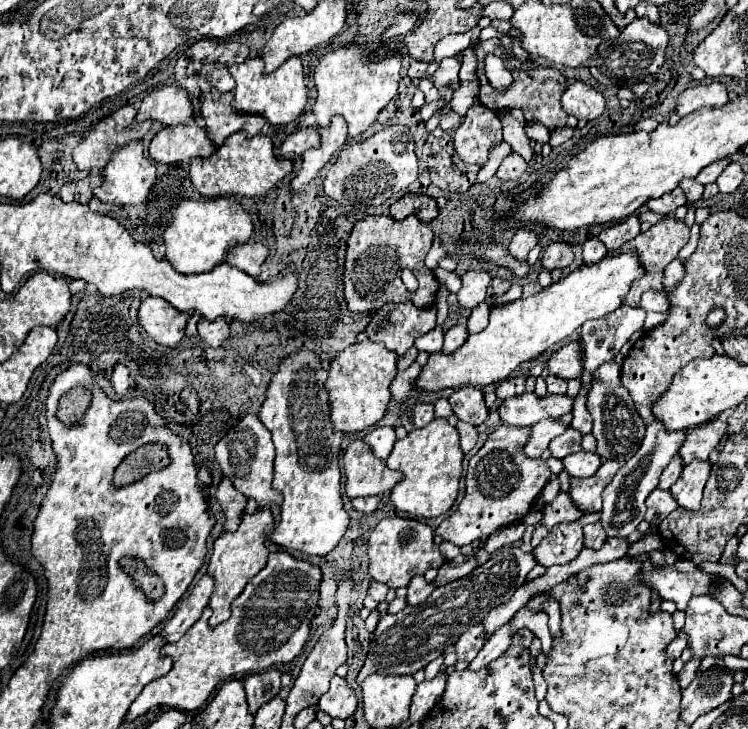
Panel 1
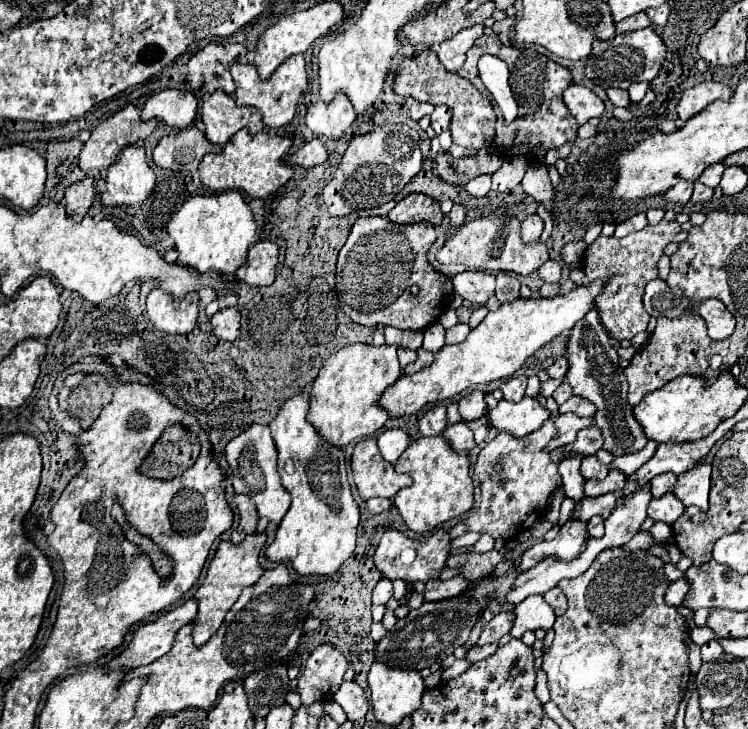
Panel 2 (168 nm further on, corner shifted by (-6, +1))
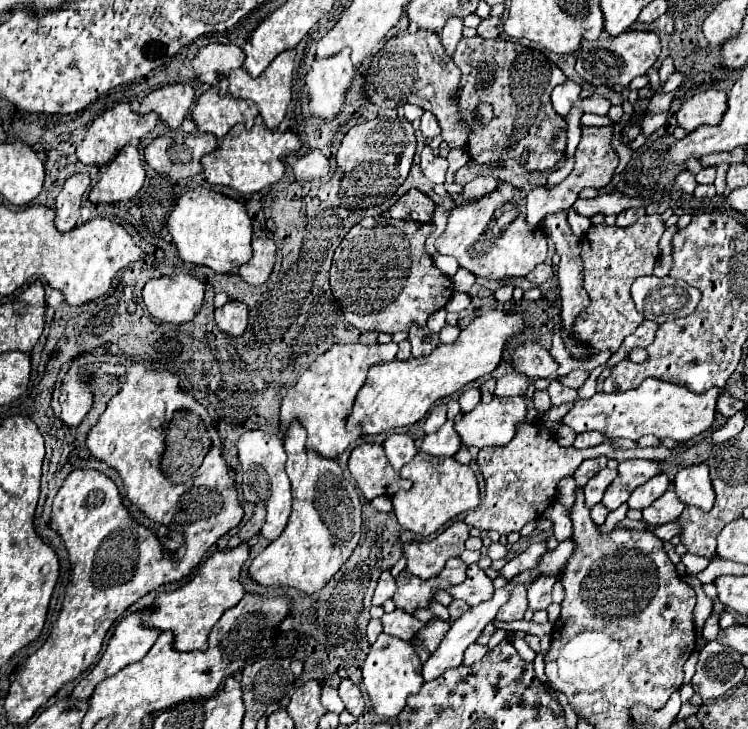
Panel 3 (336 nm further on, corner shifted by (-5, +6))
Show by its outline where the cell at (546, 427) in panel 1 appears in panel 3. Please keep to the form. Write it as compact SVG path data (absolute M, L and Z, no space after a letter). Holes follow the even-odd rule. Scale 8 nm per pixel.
M646 379L640 387L624 393L596 393L592 399L578 399L564 415L562 423L570 425L576 433L600 431L608 439L624 437L636 441L638 437L650 433L656 437L670 437L674 441L688 441L690 437L712 427L718 395L718 387L696 395L690 389L670 381Z

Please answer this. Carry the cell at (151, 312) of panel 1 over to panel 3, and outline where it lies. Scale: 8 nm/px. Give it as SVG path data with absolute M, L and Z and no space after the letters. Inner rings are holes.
M186 273L150 279L144 285L142 297L152 317L162 322L184 324L192 321L202 307L204 283Z

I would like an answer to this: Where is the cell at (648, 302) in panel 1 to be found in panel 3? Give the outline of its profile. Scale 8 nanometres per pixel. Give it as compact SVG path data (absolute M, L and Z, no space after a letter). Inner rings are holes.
M648 275L632 283L632 299L644 319L664 323L694 313L702 293L682 279Z

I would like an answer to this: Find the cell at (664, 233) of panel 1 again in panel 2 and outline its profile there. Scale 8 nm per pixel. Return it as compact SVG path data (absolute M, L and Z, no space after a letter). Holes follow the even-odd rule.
M661 220L657 226L645 226L641 232L629 234L627 238L599 236L593 240L583 254L583 272L587 280L607 278L607 290L595 298L599 320L607 330L609 338L615 342L631 340L635 334L645 332L649 324L649 314L643 308L643 288L649 280L657 278L657 260L663 256L665 246L681 232L679 222Z

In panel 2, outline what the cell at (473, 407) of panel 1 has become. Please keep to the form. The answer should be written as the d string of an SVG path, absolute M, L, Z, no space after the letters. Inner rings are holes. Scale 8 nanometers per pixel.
M473 390L469 394L465 394L461 400L459 400L459 412L463 416L463 420L477 420L477 418L483 418L485 412L487 412L487 404L483 400L483 392L479 390Z

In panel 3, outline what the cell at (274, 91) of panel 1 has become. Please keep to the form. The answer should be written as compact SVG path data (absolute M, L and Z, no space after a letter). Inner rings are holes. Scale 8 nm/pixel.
M284 51L282 55L278 55L260 77L252 77L244 67L232 69L230 71L230 93L238 99L248 99L254 101L258 105L258 111L266 123L266 127L276 129L278 123L284 119L286 115L286 107L290 103L290 95L292 95L292 73L294 73L294 55L296 51Z

